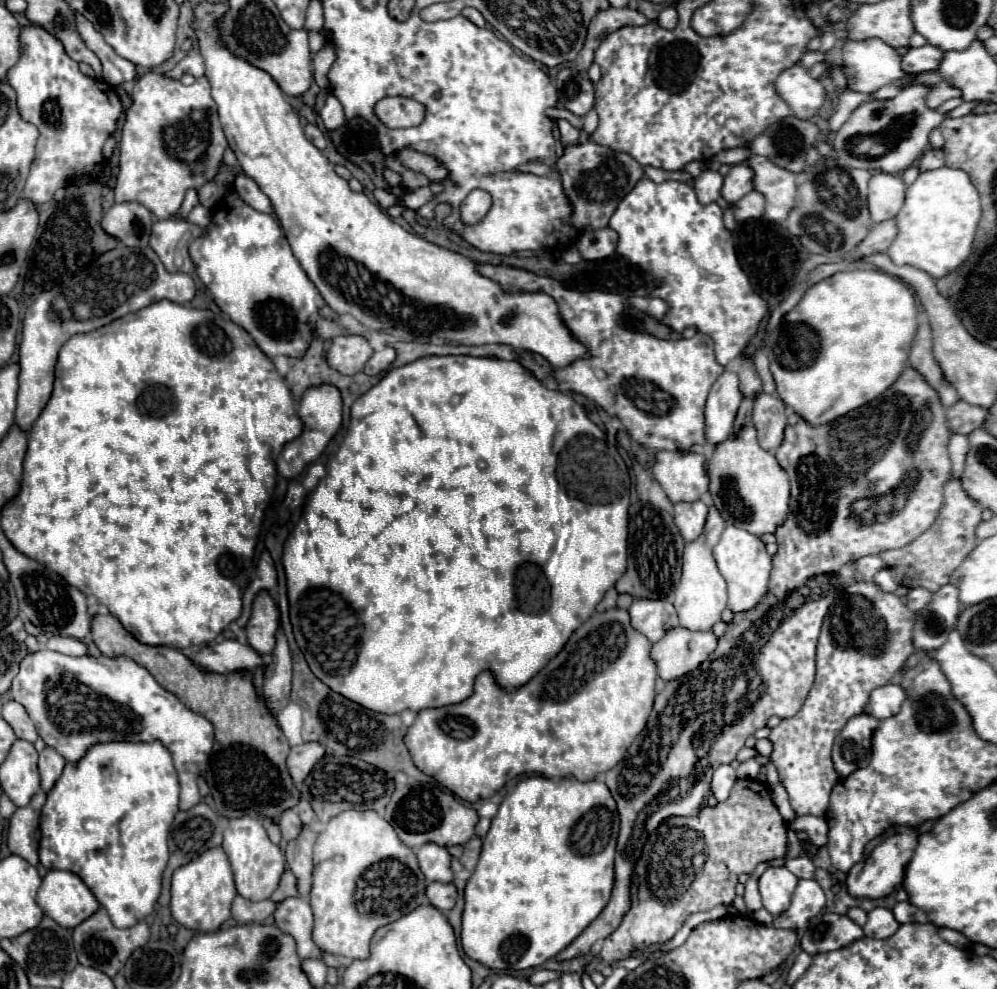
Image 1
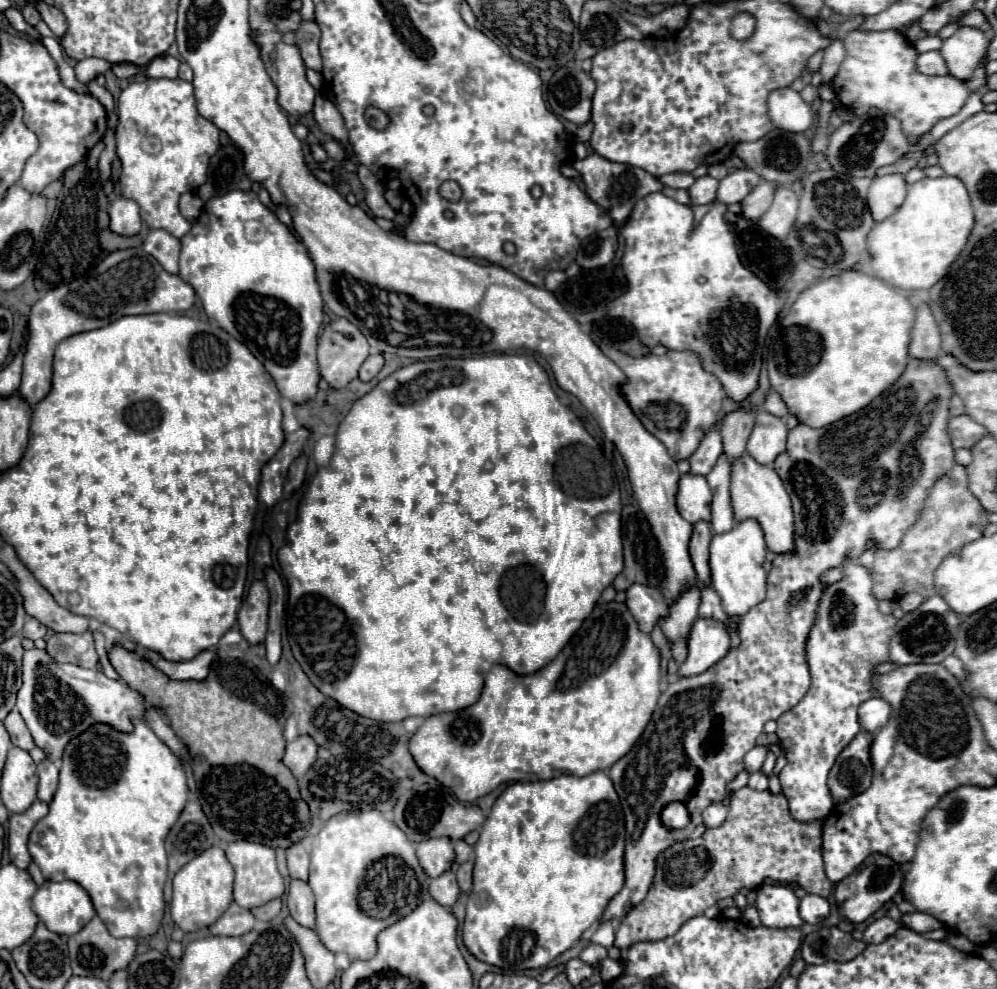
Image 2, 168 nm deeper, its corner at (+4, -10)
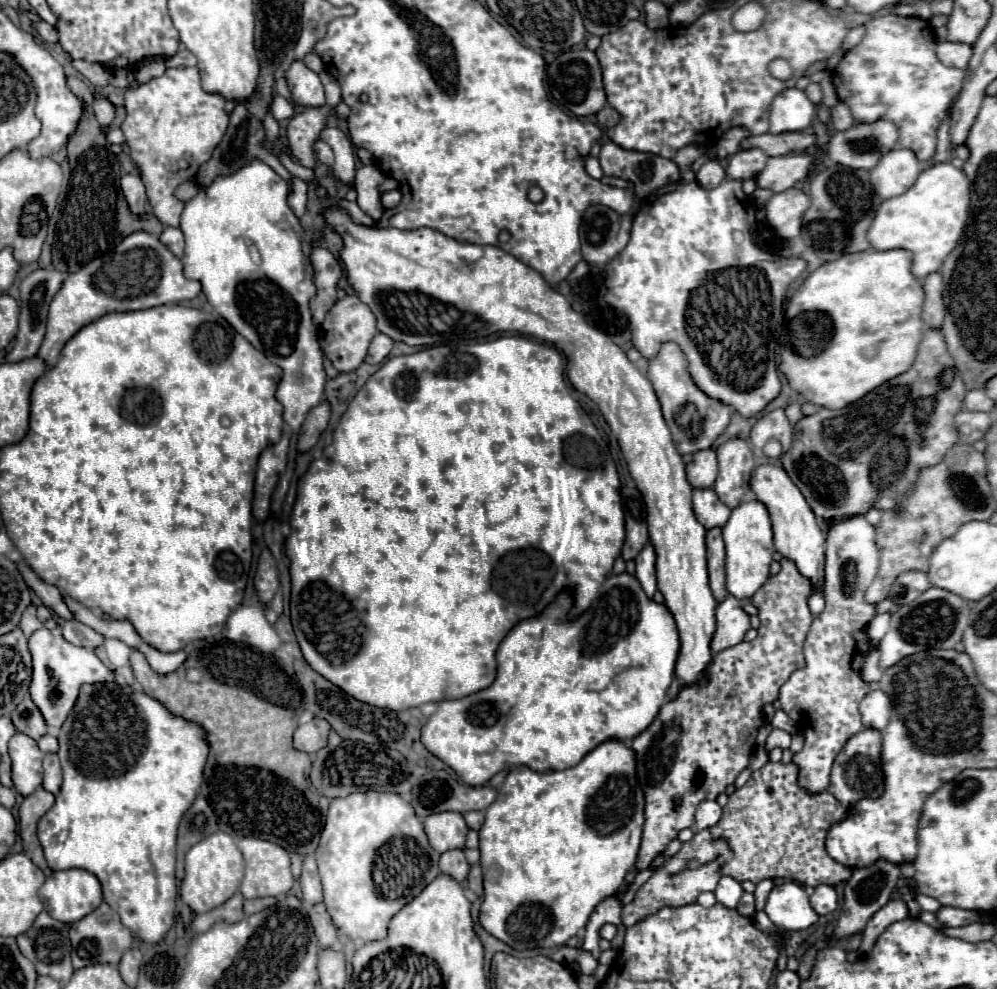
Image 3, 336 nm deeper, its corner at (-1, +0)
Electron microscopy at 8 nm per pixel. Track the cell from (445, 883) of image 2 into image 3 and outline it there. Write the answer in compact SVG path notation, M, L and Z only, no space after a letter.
M454 849L454 851L444 853L440 857L440 873L452 877L458 883L464 883L466 881L468 869L470 869L470 865L466 863L464 851L460 851L460 849Z

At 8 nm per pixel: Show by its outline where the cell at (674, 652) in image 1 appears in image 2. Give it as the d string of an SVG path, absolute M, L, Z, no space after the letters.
M697 619L689 633L689 657L679 665L679 677L699 675L719 663L731 643L731 635L723 621L717 619Z

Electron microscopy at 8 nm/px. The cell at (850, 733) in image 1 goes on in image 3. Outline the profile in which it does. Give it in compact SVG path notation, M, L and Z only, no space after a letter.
M862 729L850 741L844 745L844 749L838 753L832 765L830 773L830 787L828 789L844 807L854 805L854 801L864 797L880 797L884 791L884 775L880 765L880 747L882 747L882 735L876 729Z

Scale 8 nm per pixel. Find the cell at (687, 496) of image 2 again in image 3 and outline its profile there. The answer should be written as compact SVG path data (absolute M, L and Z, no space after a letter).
M694 489L694 513L698 521L706 527L722 527L730 517L730 507L720 501L714 489Z

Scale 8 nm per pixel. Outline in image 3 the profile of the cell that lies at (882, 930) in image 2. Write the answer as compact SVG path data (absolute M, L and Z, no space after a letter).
M892 899L888 901L880 911L876 911L872 915L872 919L868 921L866 929L864 929L864 939L862 939L862 945L860 945L860 955L866 955L870 953L874 941L878 939L880 933L884 933L884 929L896 921L902 921L908 917L908 909L906 905L900 901L900 899Z

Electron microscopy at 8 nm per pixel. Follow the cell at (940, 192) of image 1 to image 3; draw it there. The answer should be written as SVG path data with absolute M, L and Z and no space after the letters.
M940 163L940 165L928 167L918 175L916 183L906 193L892 197L880 205L876 217L870 225L868 241L870 241L872 249L876 249L876 251L892 251L892 249L912 251L912 275L916 279L926 279L930 273L940 271L944 259L958 243L958 239L966 227L966 221L968 221L968 207L970 207L970 181L964 175L964 171L956 169L952 163Z

